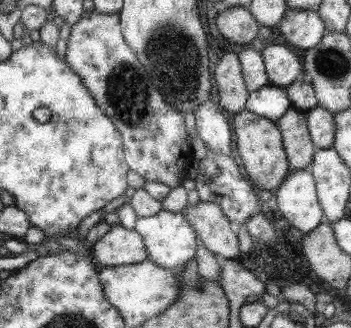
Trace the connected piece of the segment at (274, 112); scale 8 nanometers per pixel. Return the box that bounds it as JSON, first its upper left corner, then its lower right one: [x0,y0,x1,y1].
[247,83,292,123]

